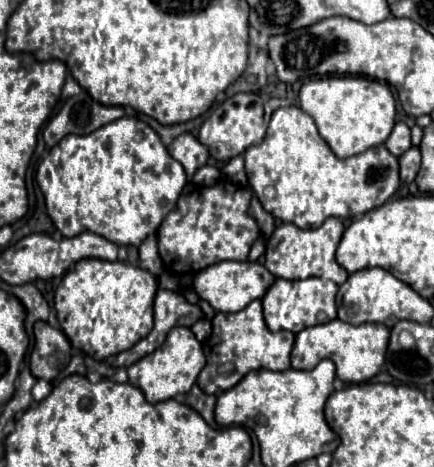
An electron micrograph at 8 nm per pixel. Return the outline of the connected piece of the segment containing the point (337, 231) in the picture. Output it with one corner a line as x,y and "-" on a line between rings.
327,218
319,228
309,228
301,230
295,224
279,224
267,244
267,254
265,254
265,268
275,276
275,278
285,278
285,280
305,280
311,276
323,278
323,280
333,280
335,284
343,284
347,280
347,270
341,268
335,260
335,250
343,234
343,222
339,218

